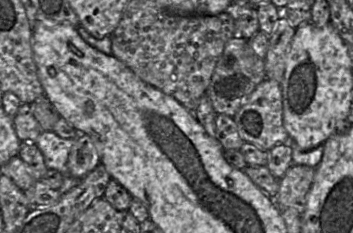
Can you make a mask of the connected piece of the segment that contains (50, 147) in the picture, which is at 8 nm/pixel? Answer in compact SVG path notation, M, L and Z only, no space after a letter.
M41 131L34 142L44 157L47 169L54 169L63 175L63 184L58 188L62 195L76 187L81 180L71 176L67 167L69 153L75 142L74 138L61 138L54 131Z

